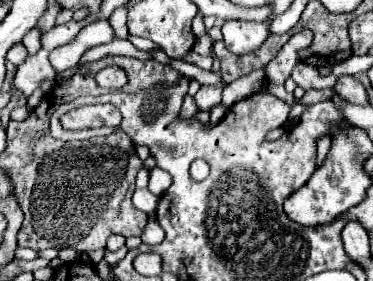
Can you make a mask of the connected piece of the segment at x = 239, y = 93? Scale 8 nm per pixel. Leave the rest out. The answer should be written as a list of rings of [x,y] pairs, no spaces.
[[[258,69],[252,71],[250,75],[244,75],[242,79],[236,79],[234,83],[226,85],[224,87],[224,93],[222,93],[222,103],[226,107],[232,107],[234,103],[250,97],[254,93],[254,85],[260,83],[264,79],[264,70]]]

